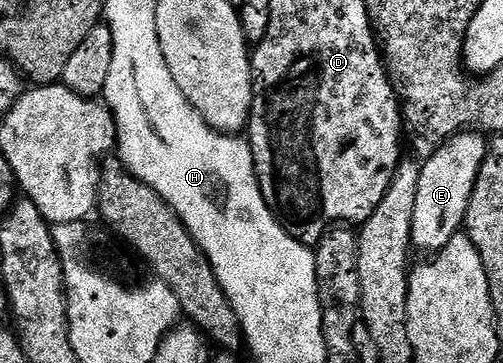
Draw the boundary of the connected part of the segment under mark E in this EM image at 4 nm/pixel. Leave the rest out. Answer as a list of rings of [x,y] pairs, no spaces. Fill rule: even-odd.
[[[462,131],[456,137],[441,142],[421,165],[419,196],[415,198],[415,215],[411,215],[412,248],[425,253],[421,255],[437,254],[462,232],[467,207],[471,203],[471,191],[475,187],[479,167],[483,167],[487,148],[486,138],[469,132],[473,131]]]

